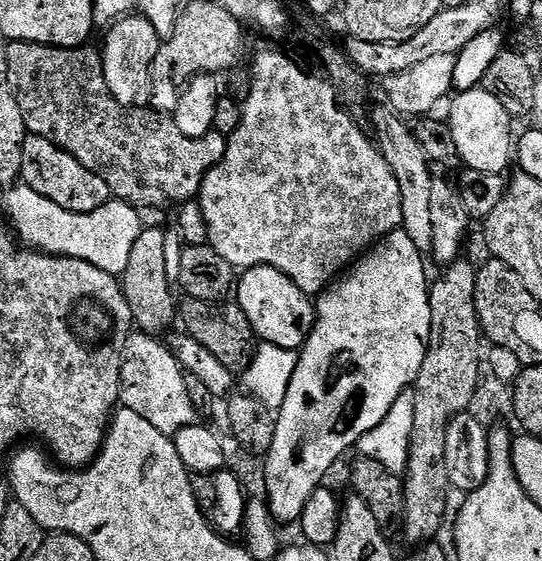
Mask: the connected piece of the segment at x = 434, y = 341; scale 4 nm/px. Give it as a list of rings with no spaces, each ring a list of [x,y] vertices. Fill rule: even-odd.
[[[458,260],[446,267],[442,271],[440,278],[430,283],[429,289],[431,292],[431,327],[429,328],[429,344],[425,352],[425,364],[421,364],[421,372],[417,376],[414,384],[415,403],[413,404],[413,436],[411,437],[411,447],[409,448],[409,460],[407,461],[407,472],[403,478],[403,491],[405,492],[405,520],[403,521],[403,534],[409,541],[414,544],[423,544],[428,540],[436,537],[435,533],[443,526],[443,517],[447,514],[447,492],[449,493],[449,485],[446,476],[445,466],[445,440],[446,430],[450,426],[450,422],[458,415],[468,413],[470,402],[474,398],[474,393],[477,392],[478,378],[477,366],[481,359],[481,350],[479,353],[479,338],[481,342],[481,331],[479,328],[479,317],[477,316],[477,308],[475,307],[475,276],[477,273],[476,263],[465,262]]]

